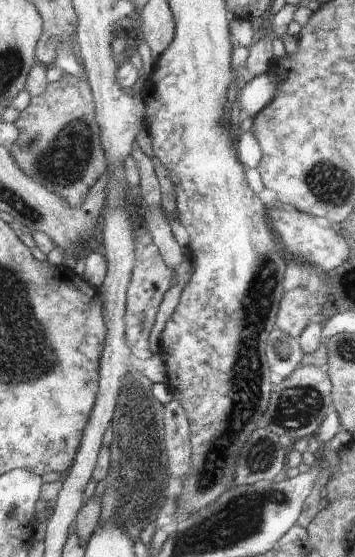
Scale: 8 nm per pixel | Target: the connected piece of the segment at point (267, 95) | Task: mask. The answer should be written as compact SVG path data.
M265 73L254 77L252 82L245 84L239 98L240 109L251 118L263 110L275 96L278 78L273 73Z

